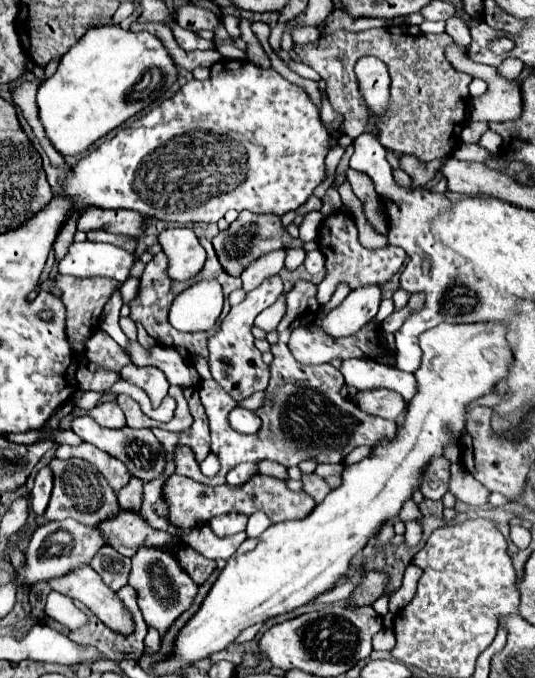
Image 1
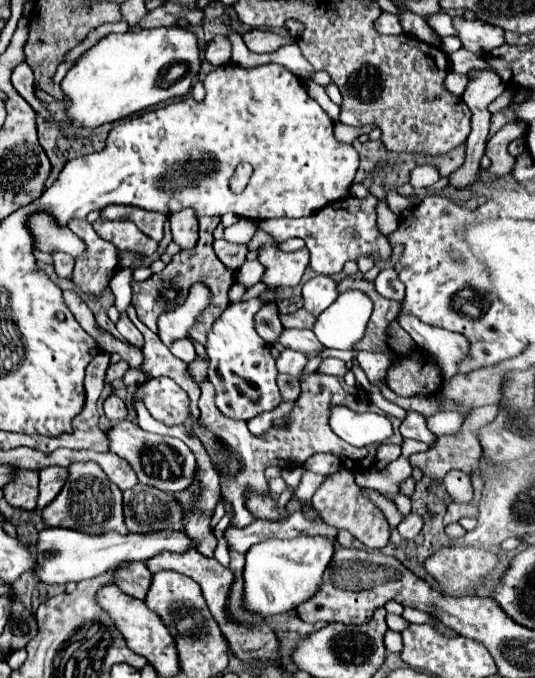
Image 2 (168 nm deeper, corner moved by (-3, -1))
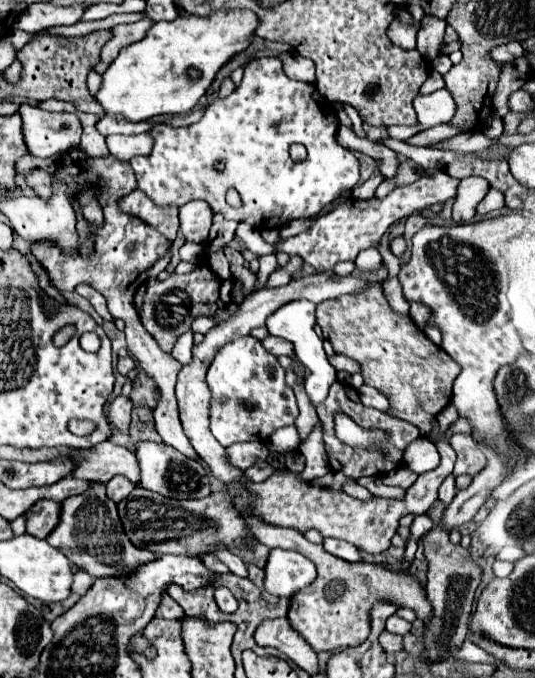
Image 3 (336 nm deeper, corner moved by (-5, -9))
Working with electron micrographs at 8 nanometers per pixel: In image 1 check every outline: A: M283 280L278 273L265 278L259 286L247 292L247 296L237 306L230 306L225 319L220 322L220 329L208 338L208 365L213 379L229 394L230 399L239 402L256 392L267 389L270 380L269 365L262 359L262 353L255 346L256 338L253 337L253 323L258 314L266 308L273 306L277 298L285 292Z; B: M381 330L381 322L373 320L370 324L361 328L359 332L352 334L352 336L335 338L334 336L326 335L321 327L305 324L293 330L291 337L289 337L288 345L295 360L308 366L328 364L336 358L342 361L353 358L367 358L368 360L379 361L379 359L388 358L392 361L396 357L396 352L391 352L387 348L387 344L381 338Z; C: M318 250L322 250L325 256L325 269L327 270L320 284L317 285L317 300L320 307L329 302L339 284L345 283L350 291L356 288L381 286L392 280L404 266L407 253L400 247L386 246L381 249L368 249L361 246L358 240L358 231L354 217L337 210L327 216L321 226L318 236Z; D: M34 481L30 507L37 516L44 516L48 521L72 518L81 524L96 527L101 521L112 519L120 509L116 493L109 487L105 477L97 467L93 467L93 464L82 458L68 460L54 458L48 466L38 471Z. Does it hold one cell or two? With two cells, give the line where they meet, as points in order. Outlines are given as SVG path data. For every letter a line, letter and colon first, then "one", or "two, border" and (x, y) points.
A: one
B: one
C: one
D: two, border (47, 467), (51, 470), (53, 483), (48, 503), (43, 513), (44, 515)

